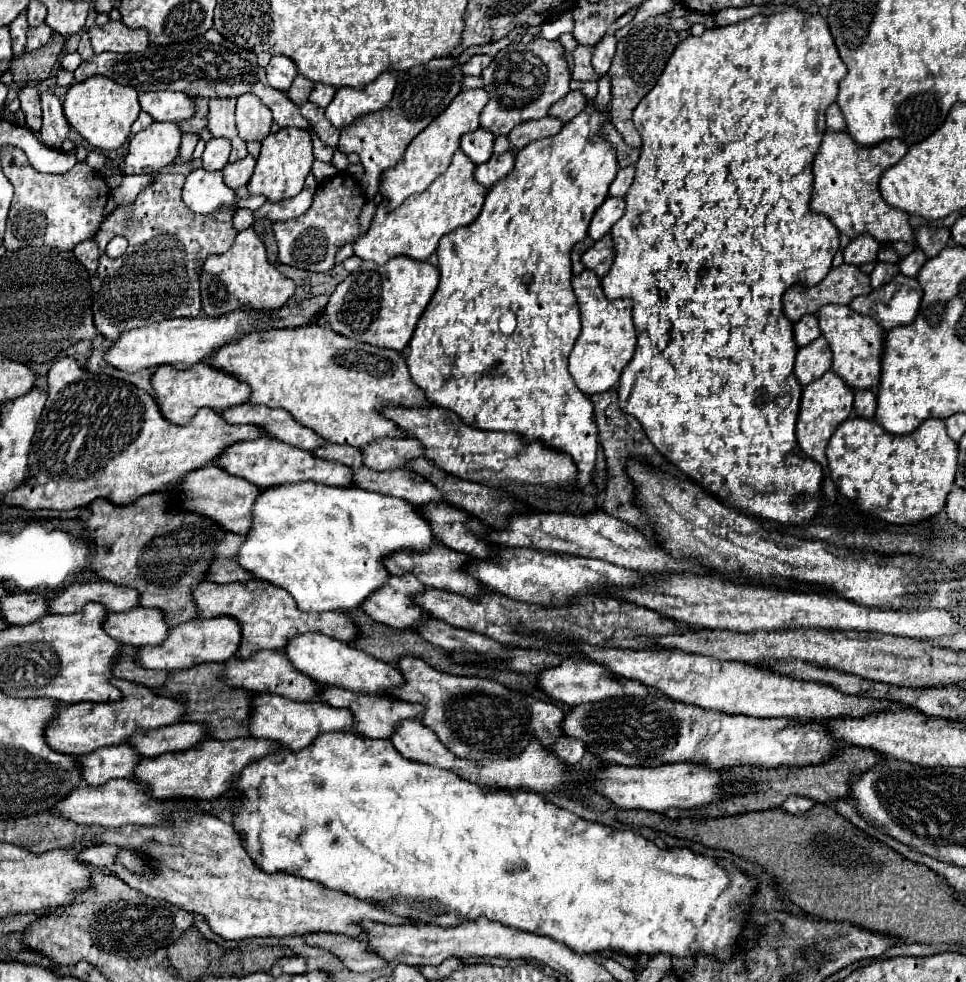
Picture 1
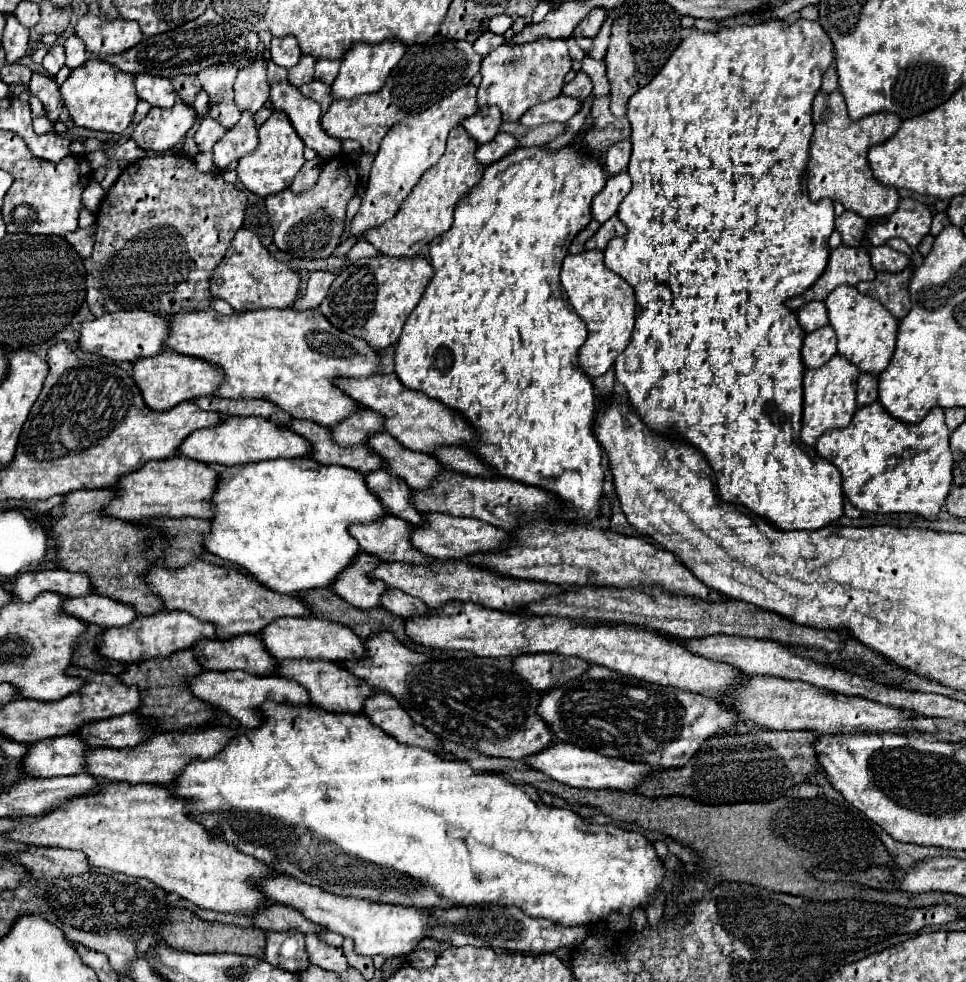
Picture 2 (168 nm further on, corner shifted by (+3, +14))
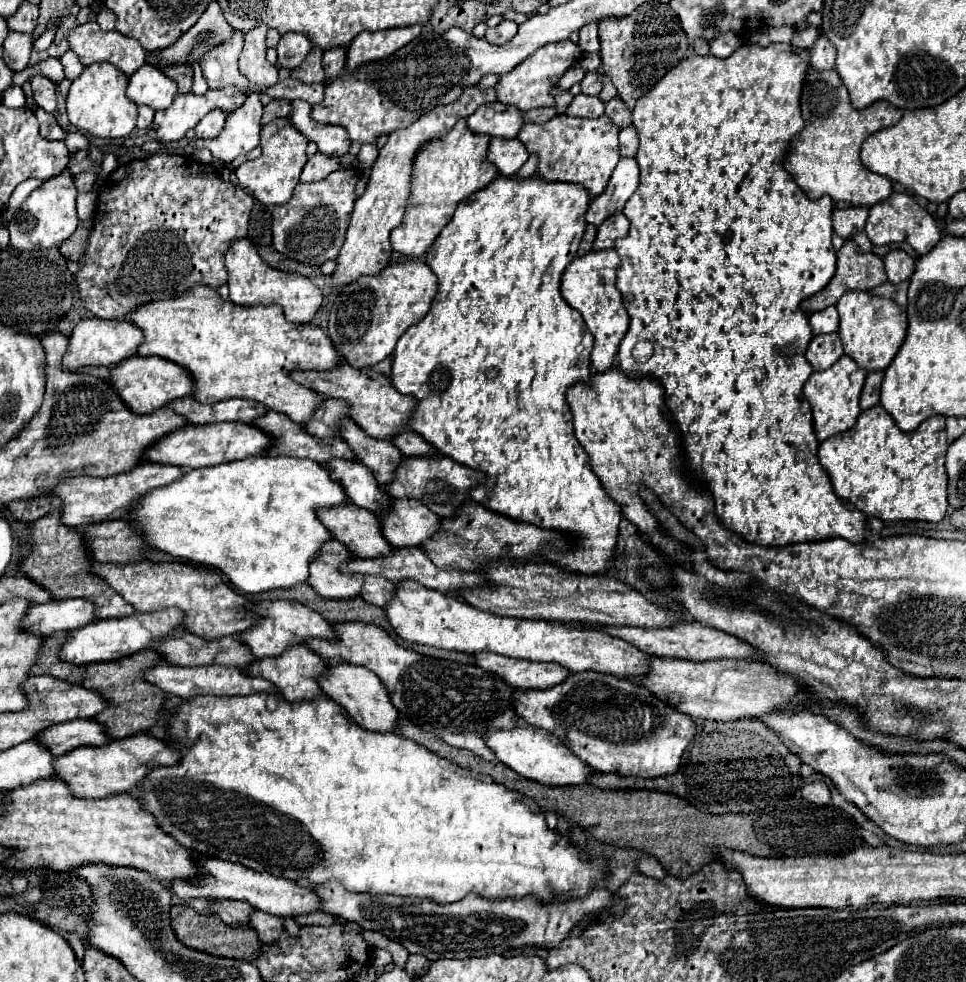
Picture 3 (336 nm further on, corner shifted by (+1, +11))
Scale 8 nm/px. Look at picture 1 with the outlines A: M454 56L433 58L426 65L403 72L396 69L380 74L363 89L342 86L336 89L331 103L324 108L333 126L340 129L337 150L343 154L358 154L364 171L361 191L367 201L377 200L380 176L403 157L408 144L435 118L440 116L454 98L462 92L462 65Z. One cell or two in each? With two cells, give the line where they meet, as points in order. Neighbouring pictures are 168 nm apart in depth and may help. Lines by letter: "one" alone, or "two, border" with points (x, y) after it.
A: two, border (398, 72), (395, 87), (390, 99), (384, 106), (361, 115), (348, 126), (340, 129)

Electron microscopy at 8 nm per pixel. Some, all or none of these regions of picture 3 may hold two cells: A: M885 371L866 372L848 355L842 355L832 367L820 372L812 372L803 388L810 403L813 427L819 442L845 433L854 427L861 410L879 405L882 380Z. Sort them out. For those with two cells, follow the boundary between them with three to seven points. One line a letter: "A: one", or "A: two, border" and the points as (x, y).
A: two, border (867, 372), (859, 396), (859, 407), (861, 409)

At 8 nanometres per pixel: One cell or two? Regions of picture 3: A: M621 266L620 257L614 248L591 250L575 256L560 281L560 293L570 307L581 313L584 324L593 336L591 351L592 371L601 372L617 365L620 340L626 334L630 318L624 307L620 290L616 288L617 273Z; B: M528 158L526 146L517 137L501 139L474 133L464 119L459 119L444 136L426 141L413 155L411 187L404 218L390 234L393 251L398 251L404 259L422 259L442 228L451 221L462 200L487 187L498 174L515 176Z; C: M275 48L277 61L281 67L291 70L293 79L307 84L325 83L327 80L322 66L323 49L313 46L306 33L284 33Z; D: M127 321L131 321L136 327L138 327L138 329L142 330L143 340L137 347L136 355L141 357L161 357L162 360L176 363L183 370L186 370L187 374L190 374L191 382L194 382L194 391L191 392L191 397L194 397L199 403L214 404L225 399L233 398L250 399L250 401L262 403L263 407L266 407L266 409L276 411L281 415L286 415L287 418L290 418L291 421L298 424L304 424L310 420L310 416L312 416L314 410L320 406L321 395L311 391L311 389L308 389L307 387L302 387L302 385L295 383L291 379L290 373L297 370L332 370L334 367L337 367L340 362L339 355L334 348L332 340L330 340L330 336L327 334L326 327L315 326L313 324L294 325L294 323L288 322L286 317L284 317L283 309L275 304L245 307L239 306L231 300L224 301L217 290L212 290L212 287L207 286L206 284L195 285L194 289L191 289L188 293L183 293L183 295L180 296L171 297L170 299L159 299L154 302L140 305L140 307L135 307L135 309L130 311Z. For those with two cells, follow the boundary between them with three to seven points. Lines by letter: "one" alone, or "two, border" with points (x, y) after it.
A: one
B: two, border (491, 138), (486, 157), (499, 173)
C: two, border (313, 46), (301, 63), (290, 69)
D: one

